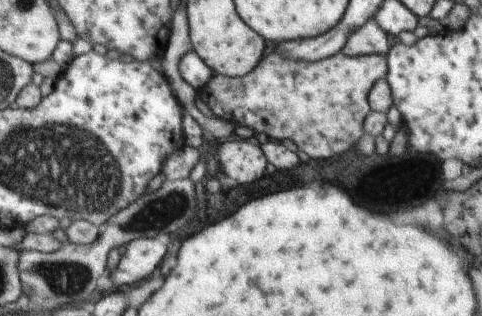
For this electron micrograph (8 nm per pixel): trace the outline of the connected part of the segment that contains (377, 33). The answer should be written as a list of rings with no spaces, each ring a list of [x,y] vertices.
[[[371,16],[361,28],[357,28],[347,38],[347,44],[340,51],[353,57],[387,56],[390,48],[387,33],[377,26],[375,17]]]

